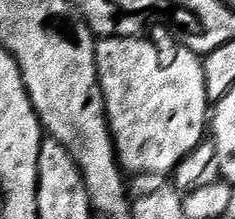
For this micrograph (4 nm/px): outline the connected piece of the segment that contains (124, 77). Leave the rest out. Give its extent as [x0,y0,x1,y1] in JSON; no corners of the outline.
[98,36,212,176]

